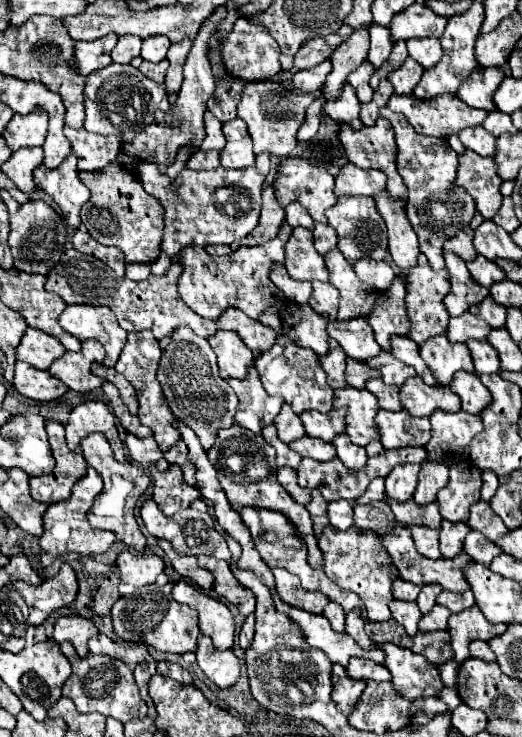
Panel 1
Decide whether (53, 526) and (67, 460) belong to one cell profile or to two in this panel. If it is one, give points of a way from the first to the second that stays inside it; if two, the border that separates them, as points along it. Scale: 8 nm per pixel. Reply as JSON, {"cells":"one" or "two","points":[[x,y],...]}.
{"cells":"two","points":[[48,505],[69,498],[77,479],[80,479],[81,475],[87,470],[87,465]]}

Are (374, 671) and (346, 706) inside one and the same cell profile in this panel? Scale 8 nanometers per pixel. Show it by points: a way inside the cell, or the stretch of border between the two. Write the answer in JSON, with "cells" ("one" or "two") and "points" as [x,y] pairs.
{"cells":"two","points":[[345,667],[345,673],[348,674],[350,678],[366,681]]}

